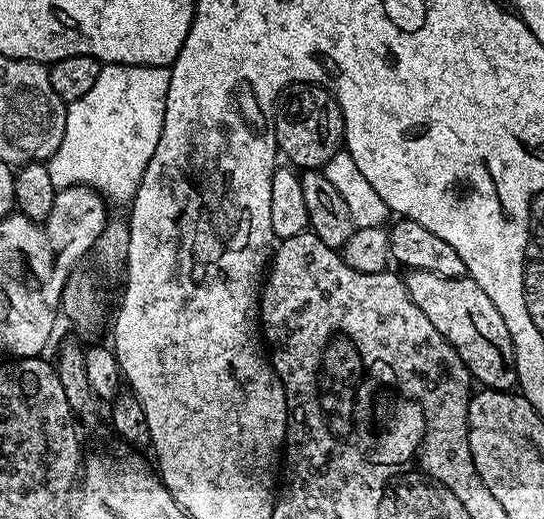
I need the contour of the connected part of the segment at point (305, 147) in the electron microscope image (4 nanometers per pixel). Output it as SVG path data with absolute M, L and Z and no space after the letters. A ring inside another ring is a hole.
M295 85L284 90L274 108L275 114L275 143L288 164L295 169L323 169L330 159L344 146L343 114L337 105L334 95L323 85Z

